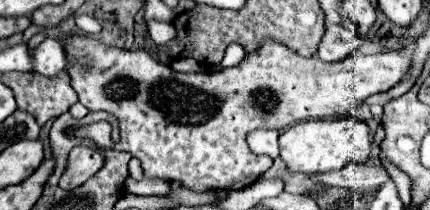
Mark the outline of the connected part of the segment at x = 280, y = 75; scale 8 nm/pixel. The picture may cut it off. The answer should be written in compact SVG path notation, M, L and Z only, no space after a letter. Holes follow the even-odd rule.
M80 36L66 40L64 48L70 58L68 72L78 100L88 110L104 110L118 118L120 142L114 148L130 152L134 158L138 158L142 162L144 176L170 182L178 180L194 192L246 188L272 166L273 159L270 156L254 154L246 144L246 136L252 130L282 130L308 118L346 116L368 96L396 86L412 64L412 60L400 52L380 52L374 56L354 52L340 62L324 62L318 56L304 58L278 40L262 40L260 48L248 52L238 66L218 72L188 74L172 70L142 48L122 50ZM82 62L92 64L92 70L82 72Z

